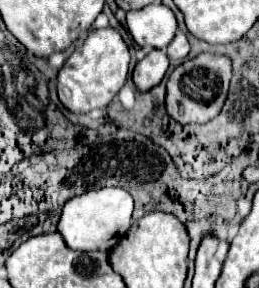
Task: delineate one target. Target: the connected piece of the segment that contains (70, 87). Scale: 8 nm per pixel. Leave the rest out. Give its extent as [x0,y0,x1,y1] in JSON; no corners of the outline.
[57,27,129,113]

